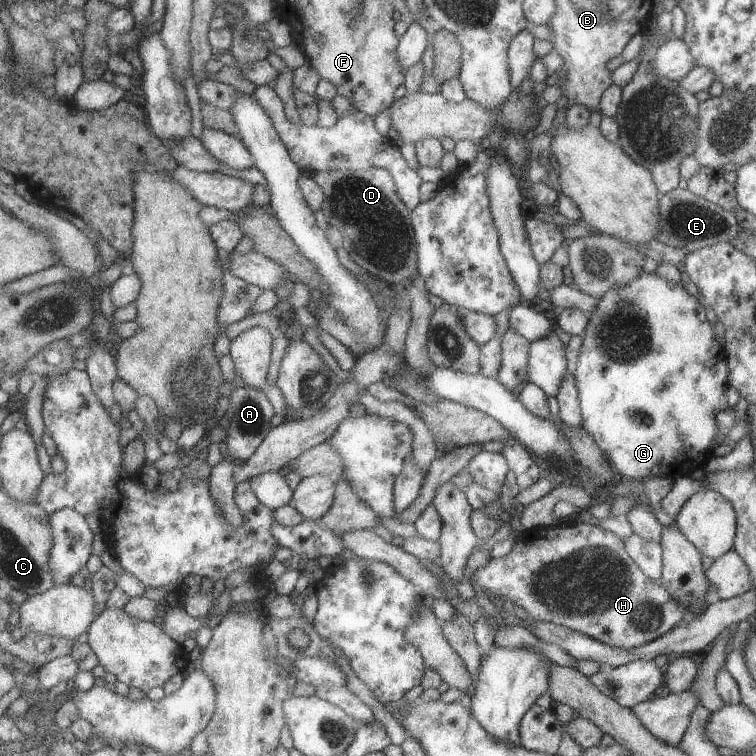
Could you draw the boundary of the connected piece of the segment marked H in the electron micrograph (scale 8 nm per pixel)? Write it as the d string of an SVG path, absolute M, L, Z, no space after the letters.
M564 523L557 524L555 527L539 528L533 530L523 530L522 533L515 540L512 550L509 554L501 558L491 559L484 566L476 570L476 586L479 586L485 590L485 594L490 600L491 598L498 598L503 602L510 600L511 603L523 608L531 616L531 618L538 621L554 622L556 625L561 625L575 632L584 634L585 636L594 638L595 640L604 642L609 646L617 648L628 649L635 648L636 646L645 644L662 634L665 634L668 630L671 630L679 622L686 620L690 608L687 605L682 605L679 601L676 601L670 592L663 588L660 579L653 580L648 576L645 576L641 569L635 566L635 562L631 560L631 557L625 550L622 538L617 537L613 532L605 530L601 527L591 526L586 523Z

